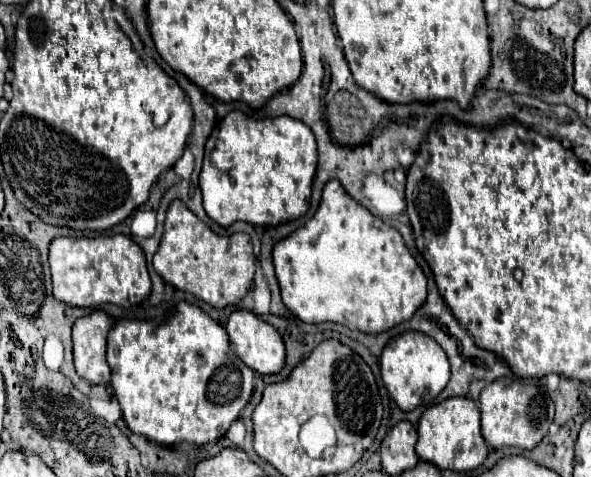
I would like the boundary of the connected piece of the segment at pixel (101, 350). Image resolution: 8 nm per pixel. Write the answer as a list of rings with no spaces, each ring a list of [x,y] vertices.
[[[93,311],[91,315],[77,319],[73,325],[73,353],[77,373],[95,385],[107,385],[111,381],[111,371],[105,361],[109,329],[111,319],[103,311]]]

